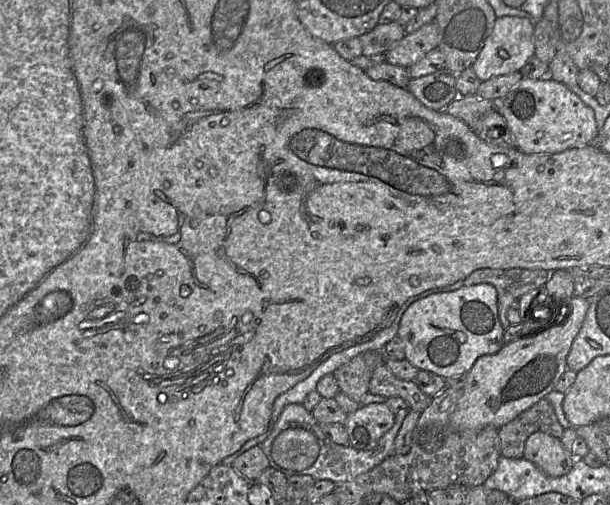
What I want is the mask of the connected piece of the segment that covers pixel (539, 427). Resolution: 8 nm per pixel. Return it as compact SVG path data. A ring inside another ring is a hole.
M545 397L541 398L512 421L498 428L500 454L508 458L521 458L525 442L533 432L542 431L560 439L564 430L552 404Z

